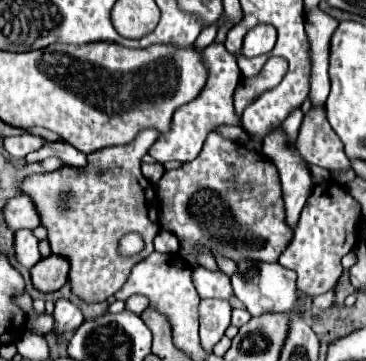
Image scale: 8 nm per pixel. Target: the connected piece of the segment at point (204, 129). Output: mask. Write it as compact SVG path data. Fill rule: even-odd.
M212 42L210 46L206 46L202 50L204 56L204 64L208 68L208 80L206 86L202 88L200 96L194 98L192 102L180 106L174 112L172 118L172 128L166 136L162 136L152 148L150 148L150 156L154 156L160 164L168 161L180 161L182 163L194 160L200 153L203 144L210 132L222 124L232 124L232 126L242 126L240 118L234 112L234 104L232 104L232 94L238 86L238 80L242 78L240 68L234 60L234 54L226 52L224 44Z

